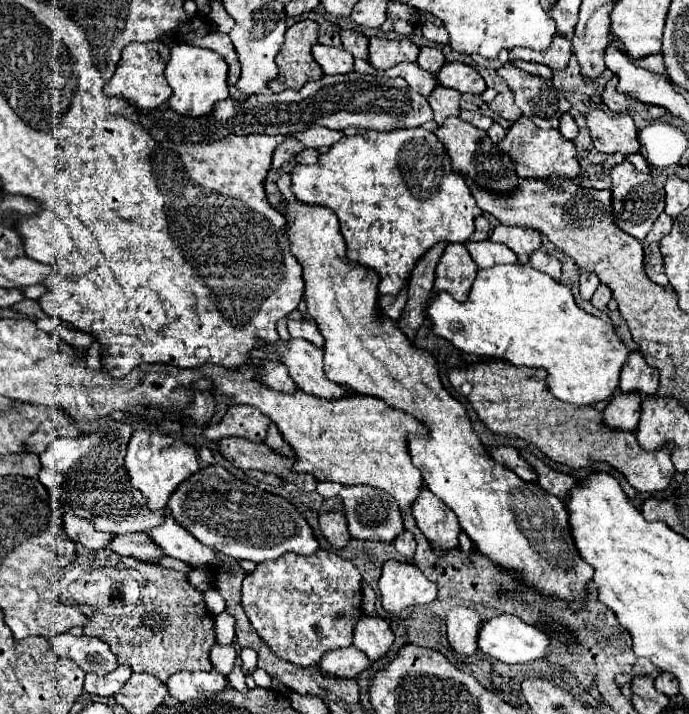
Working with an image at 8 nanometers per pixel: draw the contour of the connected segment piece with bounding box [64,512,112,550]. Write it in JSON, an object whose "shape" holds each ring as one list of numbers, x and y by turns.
{"shape":[[66,512,66,514,64,514,64,532,66,532,66,536,68,536,72,542,82,544,82,546,88,548,88,550,100,550,100,548,104,548,104,546,110,542,110,538,112,538,112,534,96,532,96,530,92,528,92,522,82,520,82,518,78,518,78,516,72,514,72,512]]}

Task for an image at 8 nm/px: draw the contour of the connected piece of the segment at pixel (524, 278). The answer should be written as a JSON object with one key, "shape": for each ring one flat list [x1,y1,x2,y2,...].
{"shape":[[506,264,478,270,468,302,456,302,450,294,438,292,432,304,426,308,426,316,432,320,434,334,446,338,458,350,476,356,500,358,514,366,544,368,548,374,546,382,550,392,558,400,576,406,592,406,596,402,610,400,620,384,620,370,630,354,612,324,578,308,568,286,556,282,544,272,534,270,530,264]]}

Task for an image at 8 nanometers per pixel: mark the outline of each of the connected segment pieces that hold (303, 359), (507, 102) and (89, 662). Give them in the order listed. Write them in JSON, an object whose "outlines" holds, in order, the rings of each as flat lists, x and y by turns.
{"outlines":[[[294,338,290,342,278,340,276,344,264,344,262,348,278,352,280,362,288,366,290,378,300,386,302,392,324,400,338,400,350,394,346,386,326,378,322,368,322,348,310,344,308,340,302,338]],[[504,90,504,92,500,92,490,104,488,104,488,108,492,110,492,112,496,112,496,114,500,114,504,120,508,120,508,122,514,122,514,120,518,120,522,114,520,114,520,108,514,104,514,98,512,98,512,92,510,90]],[[64,632,56,638,52,638,50,644,52,644,52,650,60,658,74,660,84,672,108,674,118,666,116,656,112,654,110,646,98,638,88,638,88,636,76,638,76,636]]]}

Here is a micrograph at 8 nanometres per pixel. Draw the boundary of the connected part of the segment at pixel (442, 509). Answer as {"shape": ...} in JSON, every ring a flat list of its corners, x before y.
{"shape":[[428,488,422,490,418,502,412,506,412,516,416,518,418,528,424,532,438,558,458,548,458,536,462,532,458,518]]}

